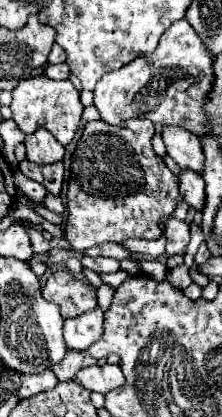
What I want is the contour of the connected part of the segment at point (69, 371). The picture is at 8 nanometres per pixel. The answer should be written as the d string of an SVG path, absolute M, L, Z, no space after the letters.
M68 350L66 356L56 366L52 366L52 372L56 372L56 376L64 382L64 380L72 380L78 370L82 370L86 366L94 366L96 362L98 360L92 358L86 352L82 354L82 352L76 352L76 350Z

